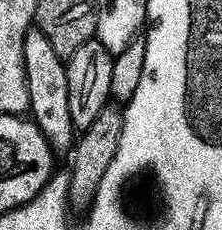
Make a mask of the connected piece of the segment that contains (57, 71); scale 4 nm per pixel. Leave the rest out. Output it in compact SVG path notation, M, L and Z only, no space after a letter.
M30 28L25 35L23 44L23 66L25 67L25 83L29 91L30 120L50 143L56 154L66 154L74 146L77 140L77 130L73 123L73 115L69 115L69 79L67 78L67 66L64 58L53 51L49 39L37 28Z

